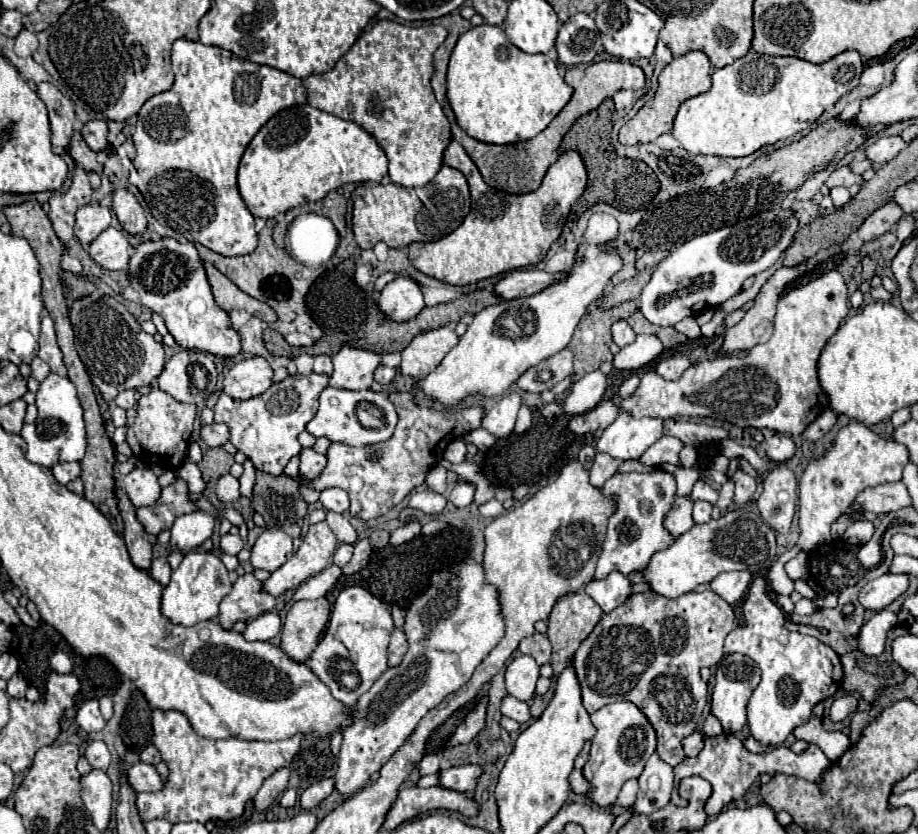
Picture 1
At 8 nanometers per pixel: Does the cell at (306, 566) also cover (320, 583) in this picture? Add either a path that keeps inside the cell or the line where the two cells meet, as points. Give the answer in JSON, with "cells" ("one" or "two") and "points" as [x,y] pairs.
{"cells":"two","points":[[291,593],[303,584],[305,580],[315,576],[315,574],[319,574],[319,572],[332,565]]}

